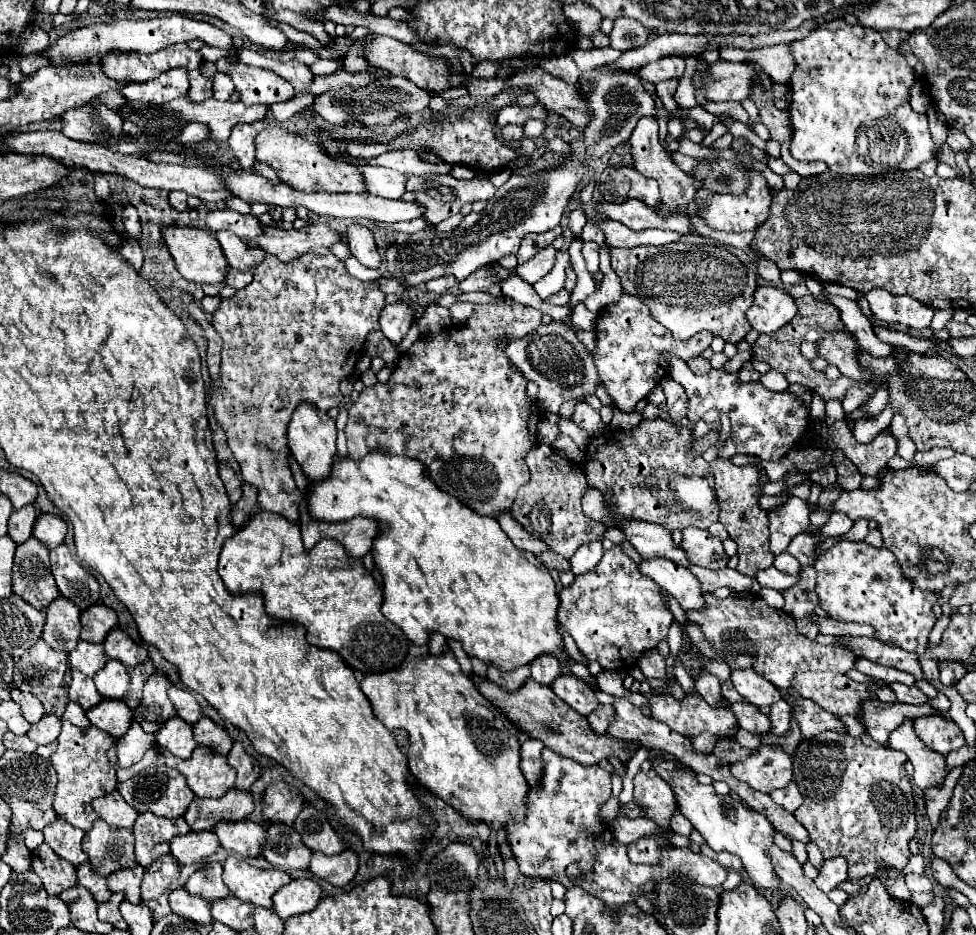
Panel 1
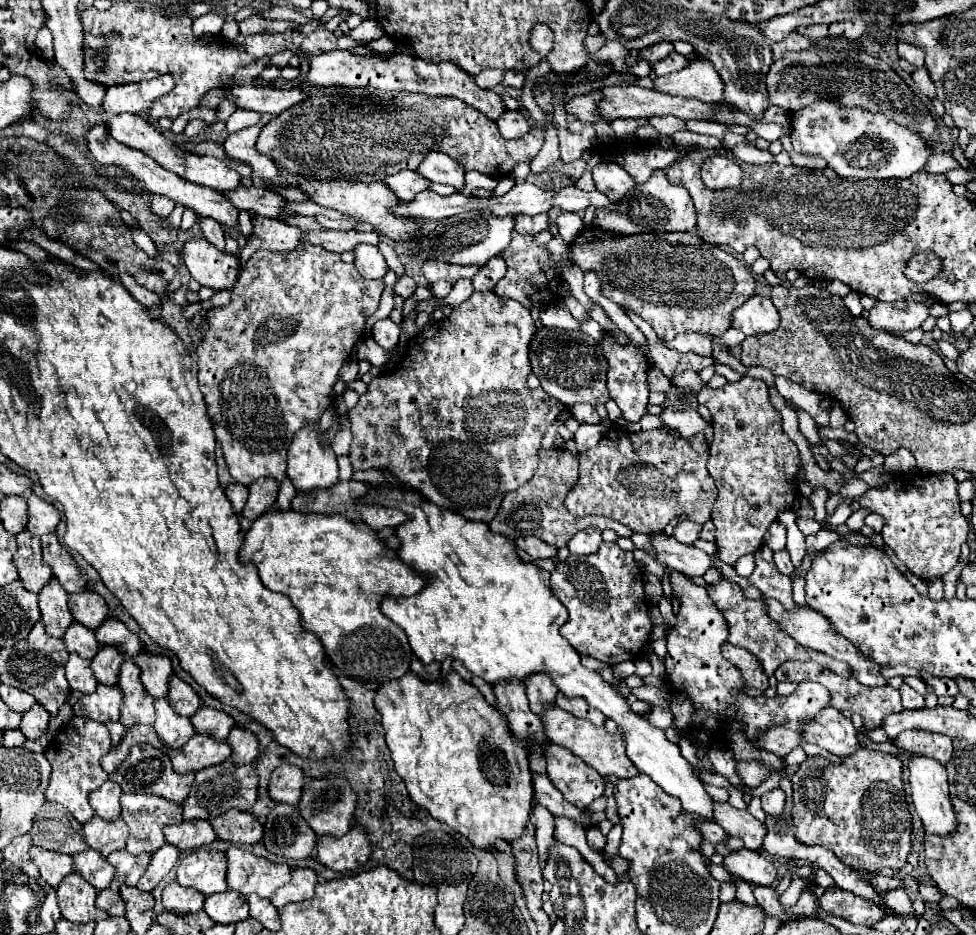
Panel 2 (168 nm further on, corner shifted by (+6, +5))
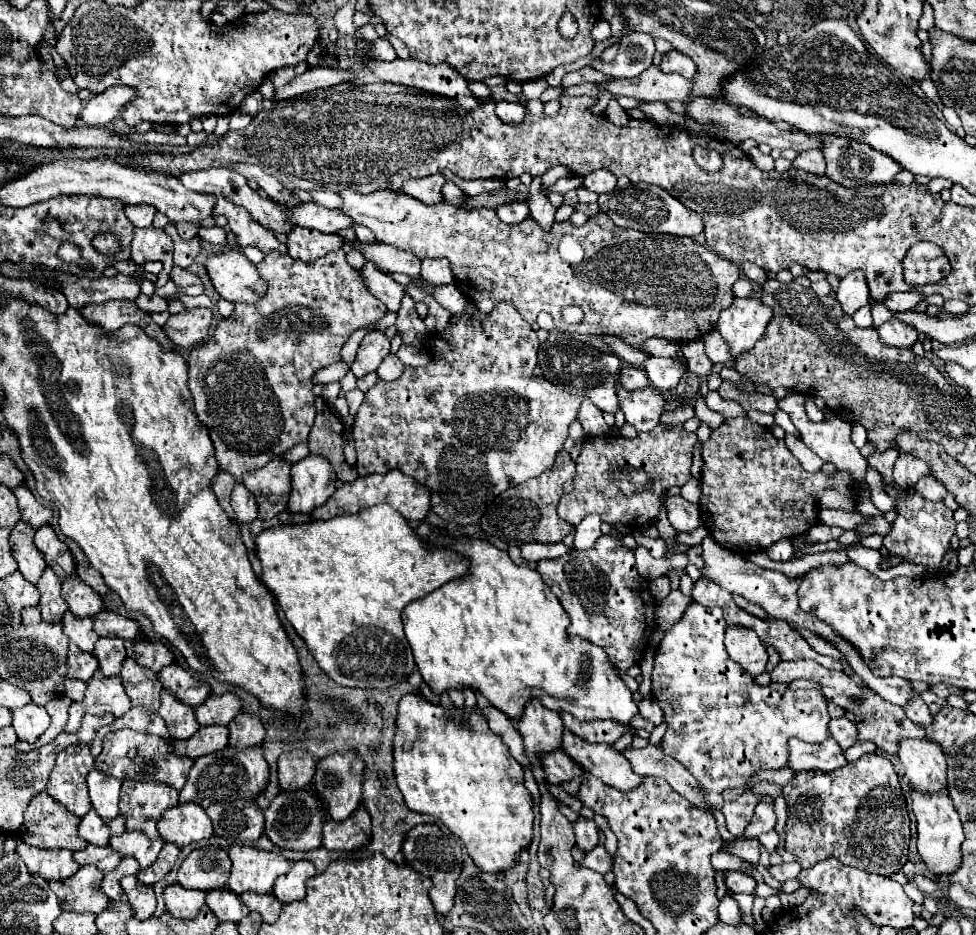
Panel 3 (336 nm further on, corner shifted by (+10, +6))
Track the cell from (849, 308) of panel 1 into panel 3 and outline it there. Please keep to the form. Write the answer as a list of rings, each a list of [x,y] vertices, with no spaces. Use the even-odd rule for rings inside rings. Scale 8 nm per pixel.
[[[860,269],[848,273],[842,281],[840,281],[840,287],[838,287],[838,301],[844,309],[844,313],[852,315],[856,313],[860,307],[868,305],[868,285],[866,285],[866,279],[864,279],[864,273]]]

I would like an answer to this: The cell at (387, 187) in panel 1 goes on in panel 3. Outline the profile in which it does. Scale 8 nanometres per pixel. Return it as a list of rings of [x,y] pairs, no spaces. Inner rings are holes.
[[[432,175],[432,177],[424,177],[424,179],[412,179],[412,181],[404,181],[402,185],[402,193],[426,203],[426,205],[434,205],[442,201],[440,189],[444,185],[444,177],[442,175]]]

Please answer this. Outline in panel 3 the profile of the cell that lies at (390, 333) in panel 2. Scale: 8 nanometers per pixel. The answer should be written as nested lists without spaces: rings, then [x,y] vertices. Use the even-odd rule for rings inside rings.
[[[368,331],[360,343],[360,349],[350,369],[360,379],[376,371],[388,353],[390,353],[390,339],[382,331]]]

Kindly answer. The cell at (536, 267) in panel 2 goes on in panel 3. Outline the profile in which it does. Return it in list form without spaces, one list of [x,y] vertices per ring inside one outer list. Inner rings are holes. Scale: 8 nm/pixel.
[[[346,189],[338,195],[342,197],[340,211],[352,217],[356,223],[368,227],[378,241],[398,249],[414,251],[420,259],[450,259],[456,285],[470,301],[476,303],[482,313],[490,313],[492,307],[500,301],[510,301],[528,323],[536,323],[538,313],[548,311],[554,317],[556,329],[560,331],[596,335],[614,333],[638,349],[638,345],[648,337],[666,337],[674,343],[702,339],[714,329],[720,311],[734,303],[732,285],[740,277],[738,265],[722,259],[714,251],[708,251],[692,237],[648,235],[634,229],[620,229],[606,213],[590,217],[580,227],[568,221],[554,223],[552,231],[546,233],[534,219],[528,219],[522,225],[506,225],[498,219],[494,209],[480,207],[466,211],[446,203],[424,205],[402,191],[378,189],[364,195],[360,191]],[[568,305],[582,309],[584,317],[578,325],[562,323],[562,309]]]

